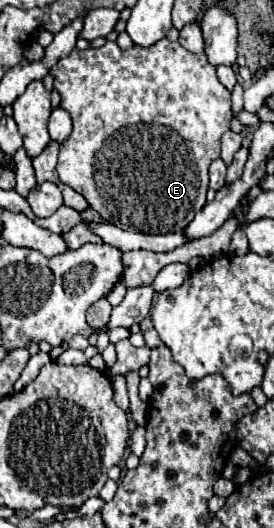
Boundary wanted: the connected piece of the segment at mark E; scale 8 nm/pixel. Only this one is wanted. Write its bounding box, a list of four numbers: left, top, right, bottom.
[50,37,232,235]

